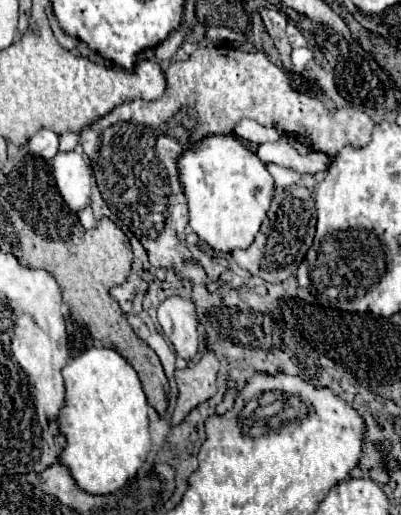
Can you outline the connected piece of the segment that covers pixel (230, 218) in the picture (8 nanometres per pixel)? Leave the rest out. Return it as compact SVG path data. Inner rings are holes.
M208 135L198 145L180 155L178 171L190 209L192 231L216 251L232 253L234 249L248 249L254 243L254 237L260 231L260 225L266 219L266 211L274 199L274 177L262 159L234 135Z

